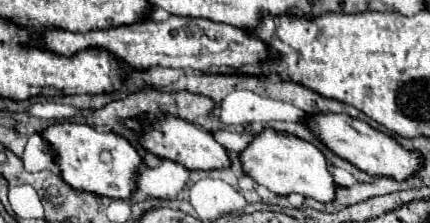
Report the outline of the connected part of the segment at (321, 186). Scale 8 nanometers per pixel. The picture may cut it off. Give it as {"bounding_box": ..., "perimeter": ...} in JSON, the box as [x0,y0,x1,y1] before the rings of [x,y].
{"bounding_box":[240,128,338,204],"perimeter":[[[266,128],[262,134],[254,138],[254,142],[240,154],[240,162],[244,172],[260,186],[266,186],[270,192],[288,196],[292,192],[302,194],[306,198],[314,198],[322,204],[334,202],[338,184],[330,172],[330,164],[326,156],[312,144],[294,134],[280,132],[274,128]]]}

